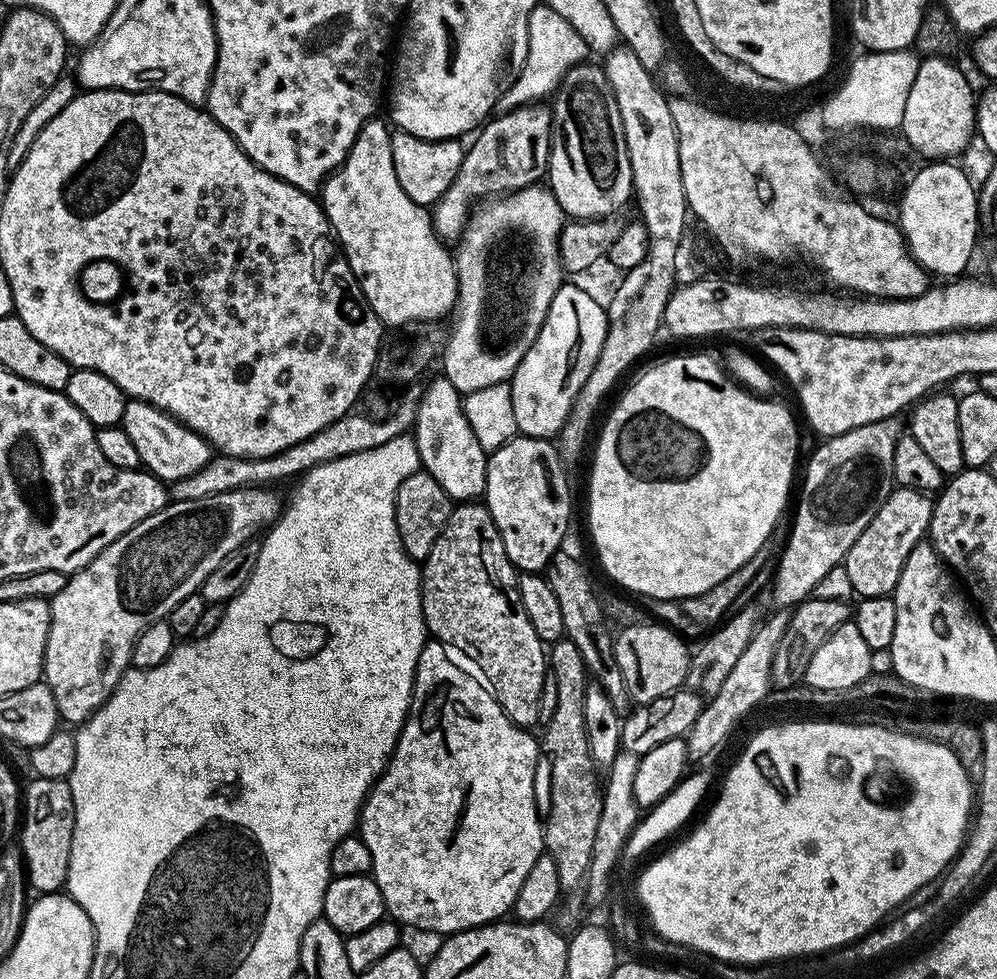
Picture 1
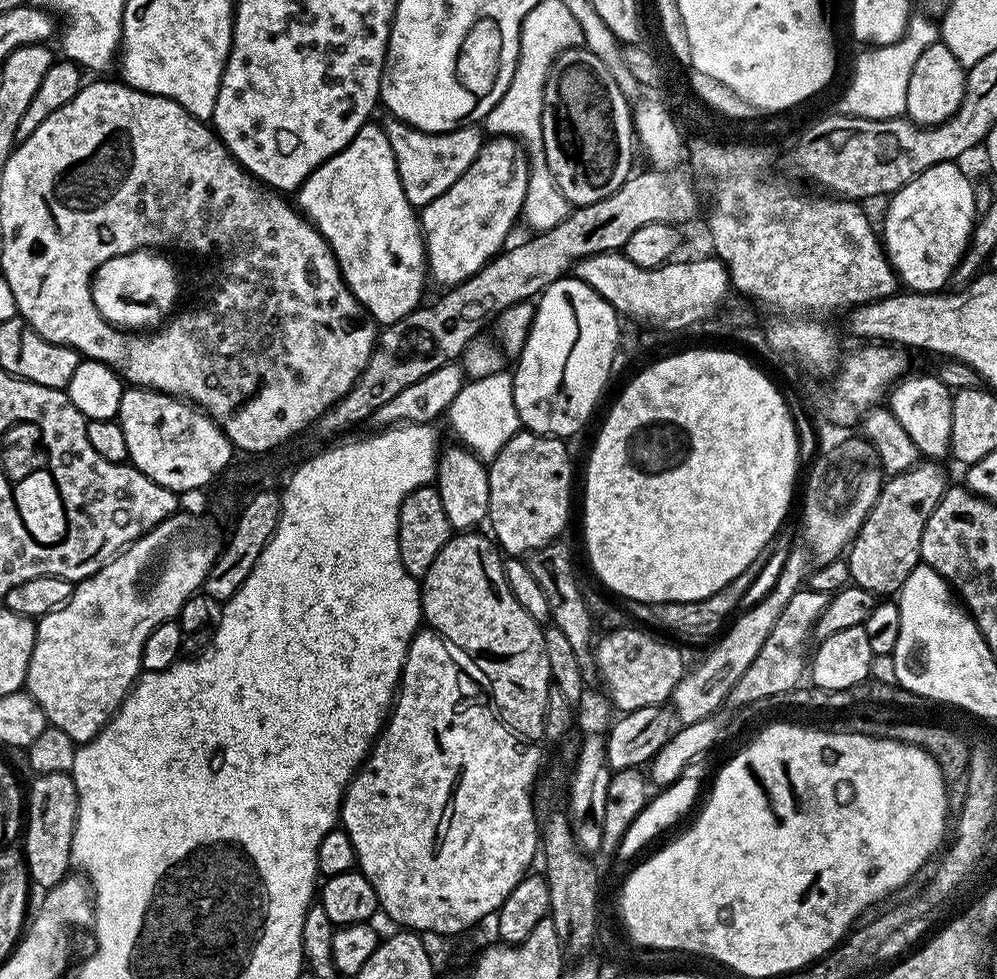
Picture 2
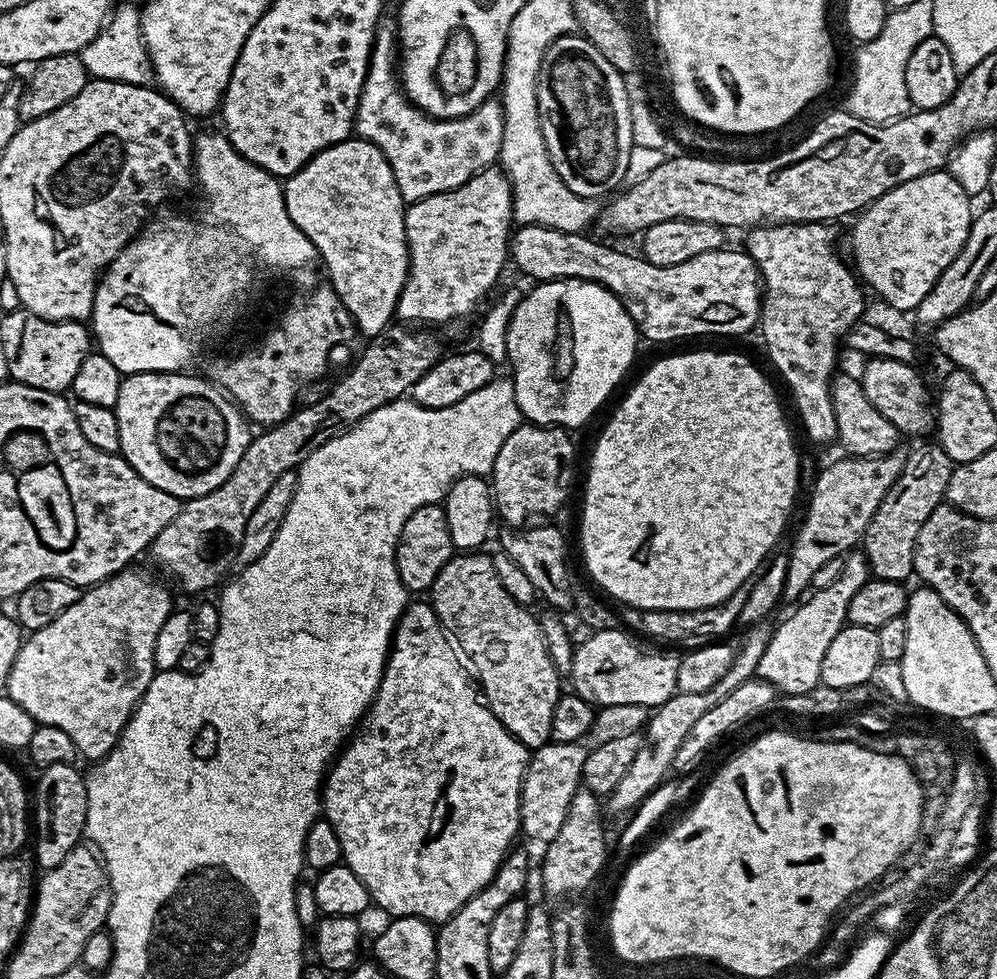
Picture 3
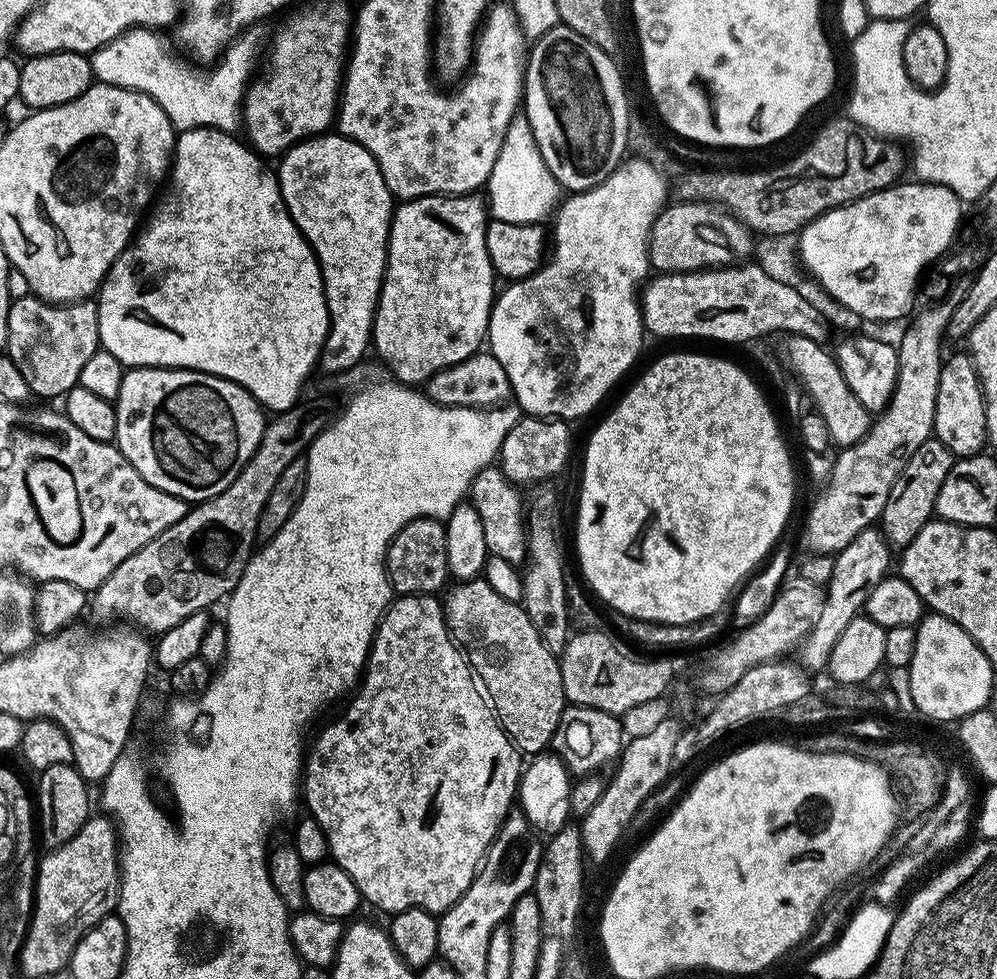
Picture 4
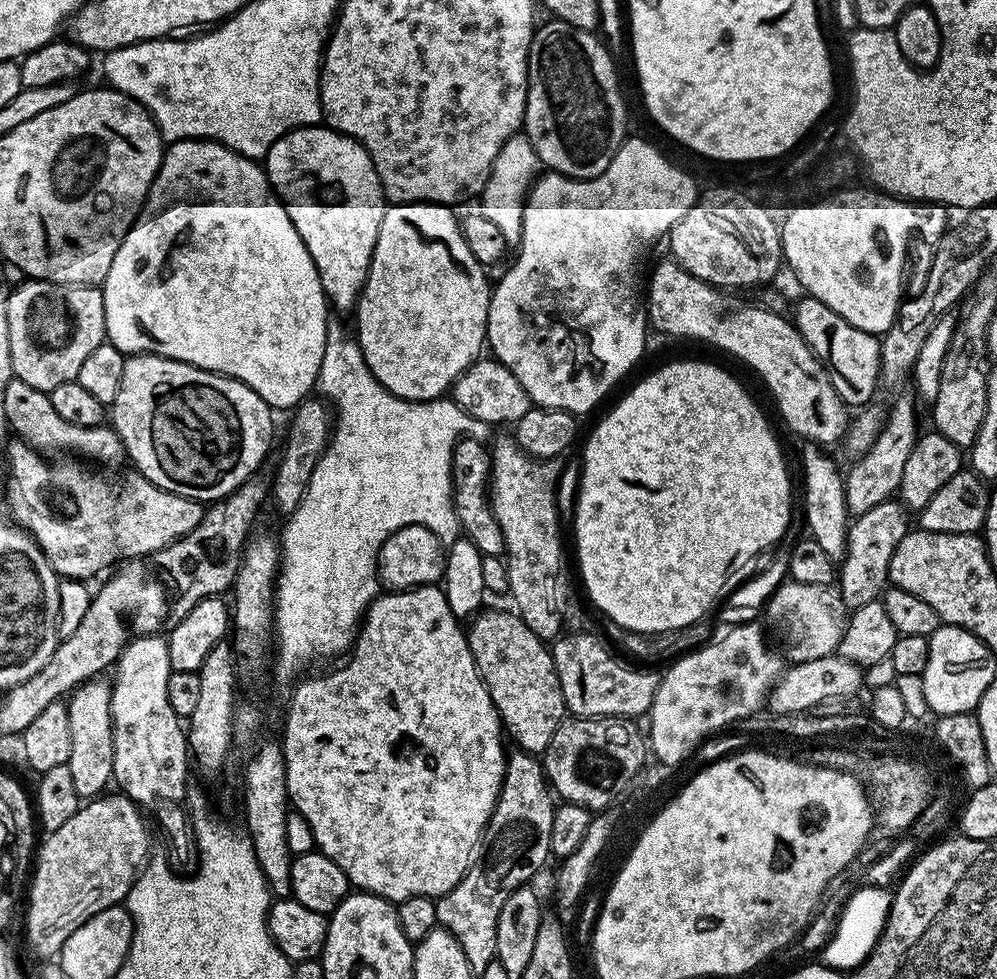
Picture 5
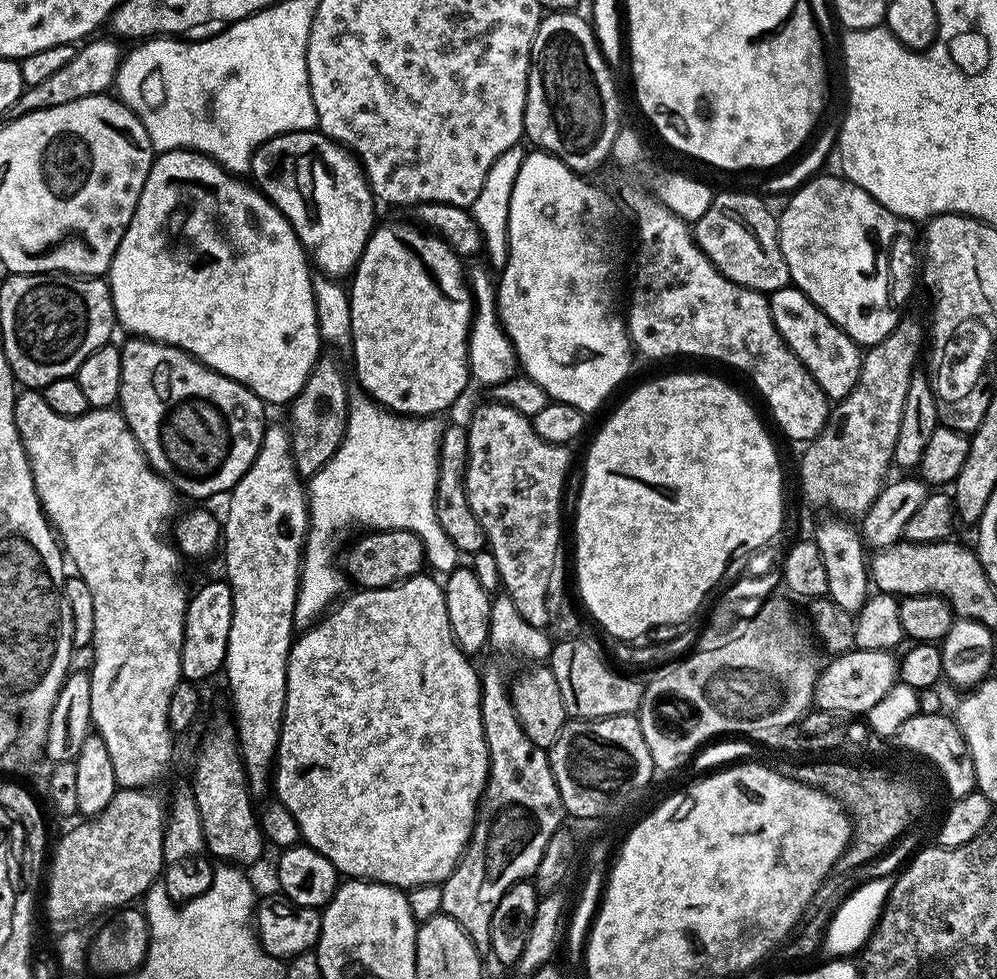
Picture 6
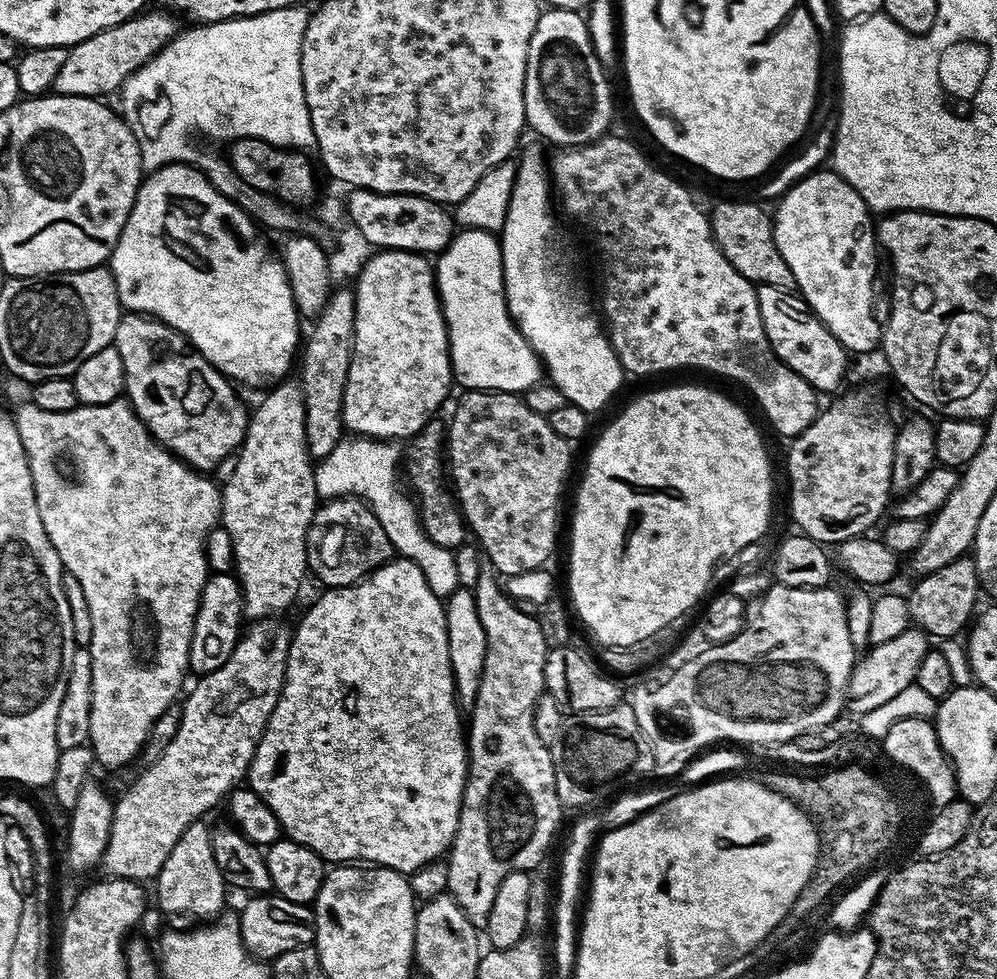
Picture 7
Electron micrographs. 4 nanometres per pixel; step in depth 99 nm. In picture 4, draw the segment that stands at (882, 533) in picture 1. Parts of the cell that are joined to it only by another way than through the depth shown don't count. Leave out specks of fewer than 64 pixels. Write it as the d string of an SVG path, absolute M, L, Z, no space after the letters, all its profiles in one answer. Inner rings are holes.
M927 440L922 442L922 446L918 446L918 450L914 450L894 482L894 490L890 490L890 498L878 521L893 549L903 550L907 544L914 542L914 538L918 538L918 530L922 530L922 526L926 526L933 519L938 490L942 490L942 482L946 482L946 474L950 474L953 463L951 450L941 440Z

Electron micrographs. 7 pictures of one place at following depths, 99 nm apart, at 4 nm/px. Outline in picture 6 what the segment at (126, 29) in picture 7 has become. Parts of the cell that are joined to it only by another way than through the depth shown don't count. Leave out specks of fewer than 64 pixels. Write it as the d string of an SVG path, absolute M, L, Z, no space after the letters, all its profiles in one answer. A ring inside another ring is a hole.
M116 38L108 40L89 39L79 45L78 51L66 66L61 66L54 75L34 86L25 87L14 105L15 115L30 114L34 110L46 110L50 106L66 106L66 102L78 102L78 98L90 98L107 93L116 83L116 72L122 59L121 41Z

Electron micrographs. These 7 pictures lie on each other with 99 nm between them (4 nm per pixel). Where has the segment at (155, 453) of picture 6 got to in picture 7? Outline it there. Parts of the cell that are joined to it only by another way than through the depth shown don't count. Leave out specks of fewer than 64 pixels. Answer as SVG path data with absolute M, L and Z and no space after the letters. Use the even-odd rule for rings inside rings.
M124 314L118 322L114 346L122 358L126 399L140 421L148 427L148 433L163 448L167 448L188 467L205 474L211 473L211 468L218 467L228 455L229 459L239 449L248 432L249 409L244 409L239 394L232 389L233 381L197 352L183 334L152 316Z

